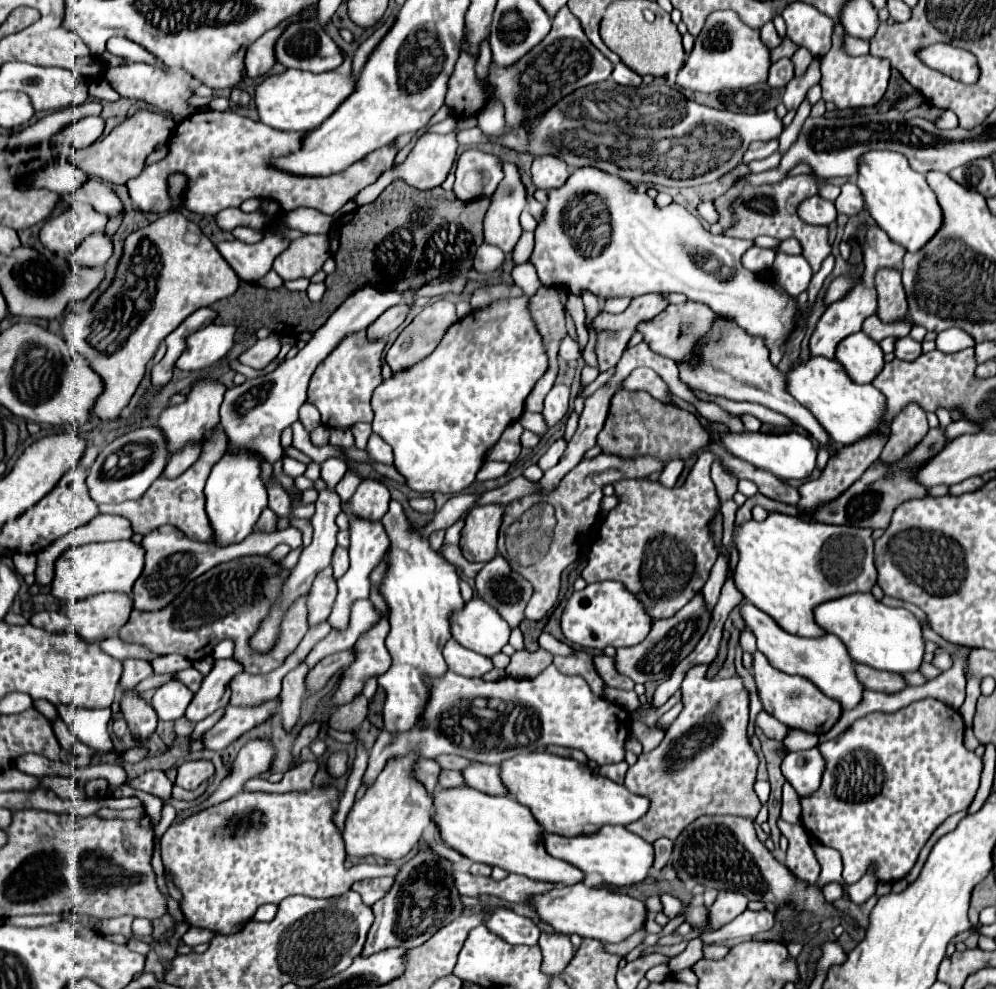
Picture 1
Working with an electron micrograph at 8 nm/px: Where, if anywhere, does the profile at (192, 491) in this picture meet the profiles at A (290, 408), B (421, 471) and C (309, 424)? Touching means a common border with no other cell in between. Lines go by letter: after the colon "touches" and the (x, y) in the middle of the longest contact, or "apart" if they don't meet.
A: touches (224, 431)
B: apart
C: apart

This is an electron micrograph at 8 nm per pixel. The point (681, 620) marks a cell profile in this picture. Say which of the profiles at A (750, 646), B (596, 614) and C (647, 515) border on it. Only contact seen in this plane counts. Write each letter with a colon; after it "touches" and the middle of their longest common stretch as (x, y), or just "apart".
A: apart
B: touches (640, 640)
C: touches (680, 608)

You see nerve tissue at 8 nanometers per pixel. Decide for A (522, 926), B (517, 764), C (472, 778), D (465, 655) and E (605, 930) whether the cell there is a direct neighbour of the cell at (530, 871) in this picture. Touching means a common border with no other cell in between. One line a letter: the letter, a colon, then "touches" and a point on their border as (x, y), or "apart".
A: apart
B: touches (529, 810)
C: touches (485, 792)
D: apart
E: touches (569, 885)

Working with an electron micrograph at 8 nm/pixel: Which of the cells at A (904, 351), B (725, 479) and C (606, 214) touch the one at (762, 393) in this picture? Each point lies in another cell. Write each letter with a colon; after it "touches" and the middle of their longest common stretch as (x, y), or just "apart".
A: apart
B: apart
C: touches (753, 336)

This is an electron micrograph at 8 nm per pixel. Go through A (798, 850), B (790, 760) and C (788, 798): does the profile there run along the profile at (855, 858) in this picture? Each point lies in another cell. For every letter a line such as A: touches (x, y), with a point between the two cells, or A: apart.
A: touches (805, 830)
B: touches (822, 774)
C: touches (800, 809)

